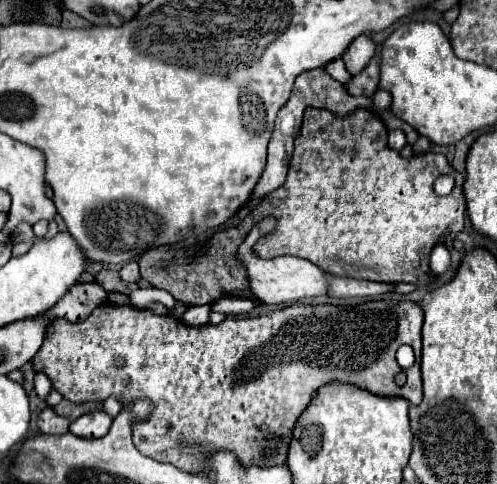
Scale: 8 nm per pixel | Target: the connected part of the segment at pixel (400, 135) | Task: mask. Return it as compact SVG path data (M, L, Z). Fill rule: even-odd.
M390 130L388 146L392 146L394 150L402 150L404 144L406 144L406 134L402 130Z

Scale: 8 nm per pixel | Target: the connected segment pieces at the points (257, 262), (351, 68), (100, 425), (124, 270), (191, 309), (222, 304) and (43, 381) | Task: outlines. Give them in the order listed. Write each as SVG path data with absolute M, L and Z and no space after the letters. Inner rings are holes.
M264 218L250 234L248 238L239 246L238 258L246 264L248 268L248 278L250 278L250 290L260 302L266 304L292 304L298 302L300 298L312 298L312 296L324 296L328 292L328 272L318 268L316 264L298 258L298 256L276 256L272 260L262 260L254 254L252 246L254 242L274 230L274 218Z
M358 36L358 38L348 46L348 50L346 50L344 56L342 56L342 60L344 60L346 70L350 72L350 76L360 74L360 72L366 68L368 60L374 56L374 52L376 52L376 44L374 44L368 36Z
M98 410L76 418L70 424L70 432L82 438L102 438L110 430L110 424L112 424L112 418L104 410Z
M136 260L124 264L124 266L120 268L120 276L122 276L124 282L138 282L138 280L140 280L140 272L138 272Z
M188 306L182 314L182 322L188 326L204 326L208 324L210 306Z
M222 296L212 304L212 312L222 312L226 316L244 316L254 310L254 302L238 296Z
M36 374L36 378L34 378L34 388L36 388L36 394L40 396L40 400L46 400L48 392L52 390L52 384L50 384L48 376L44 376L44 374Z

